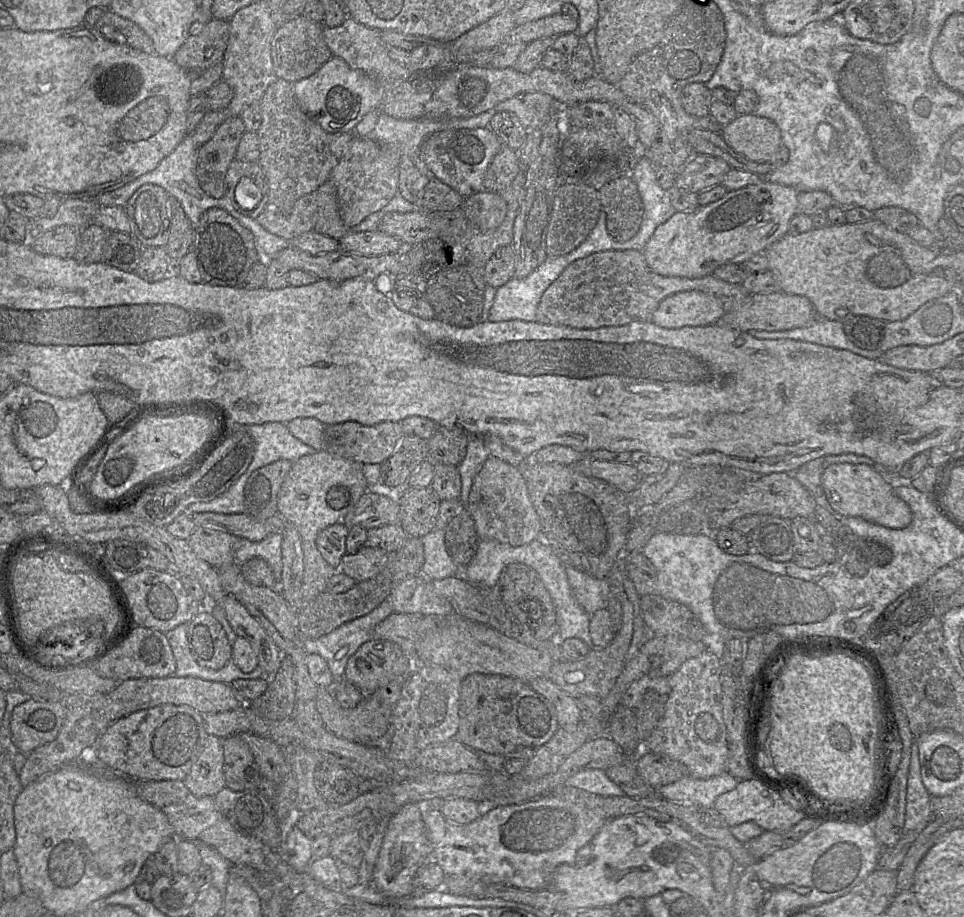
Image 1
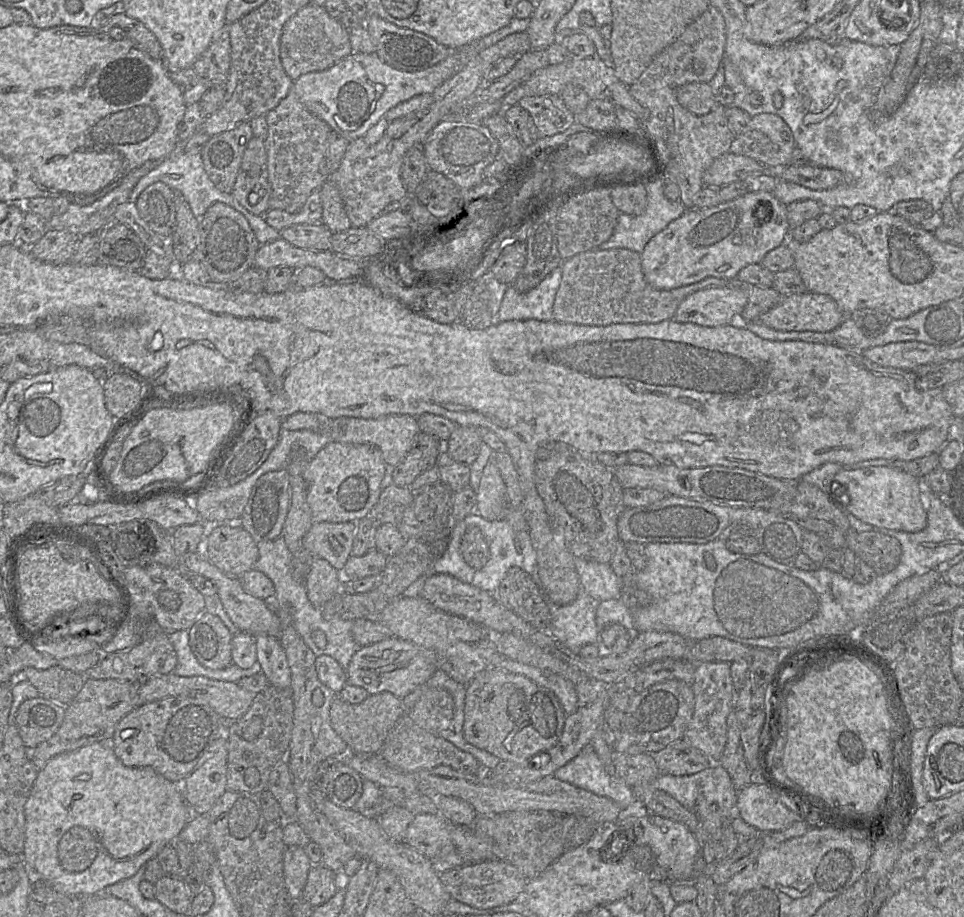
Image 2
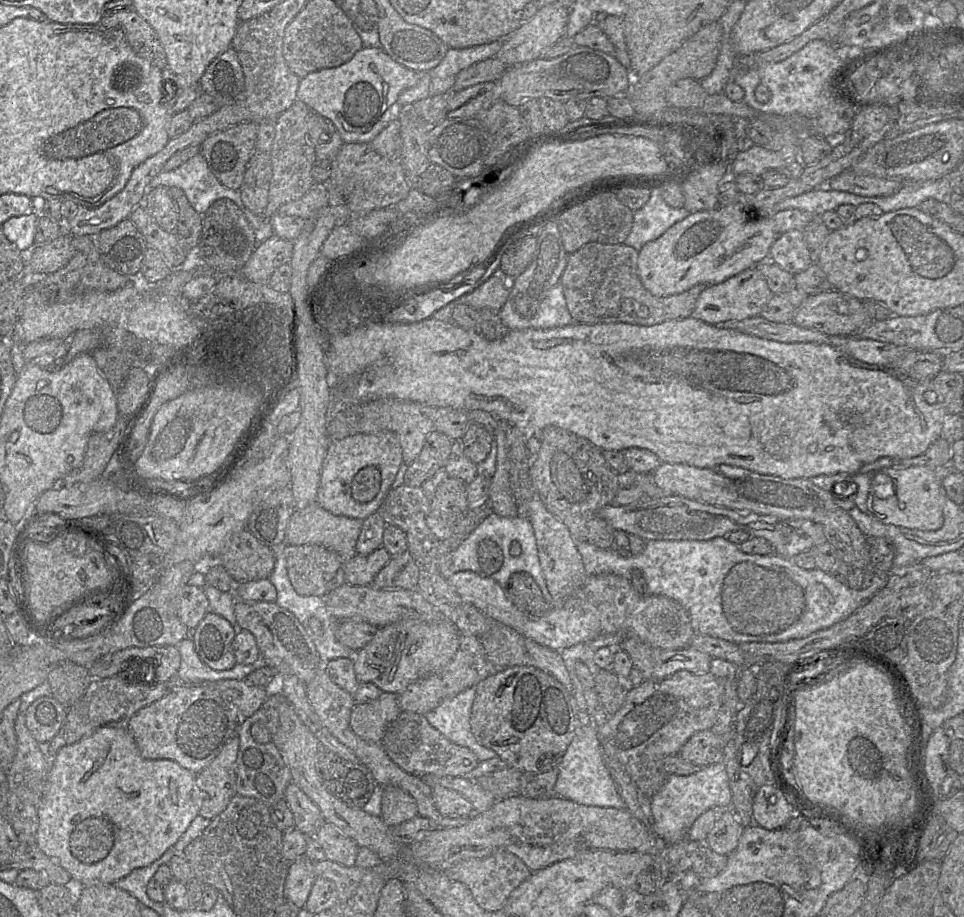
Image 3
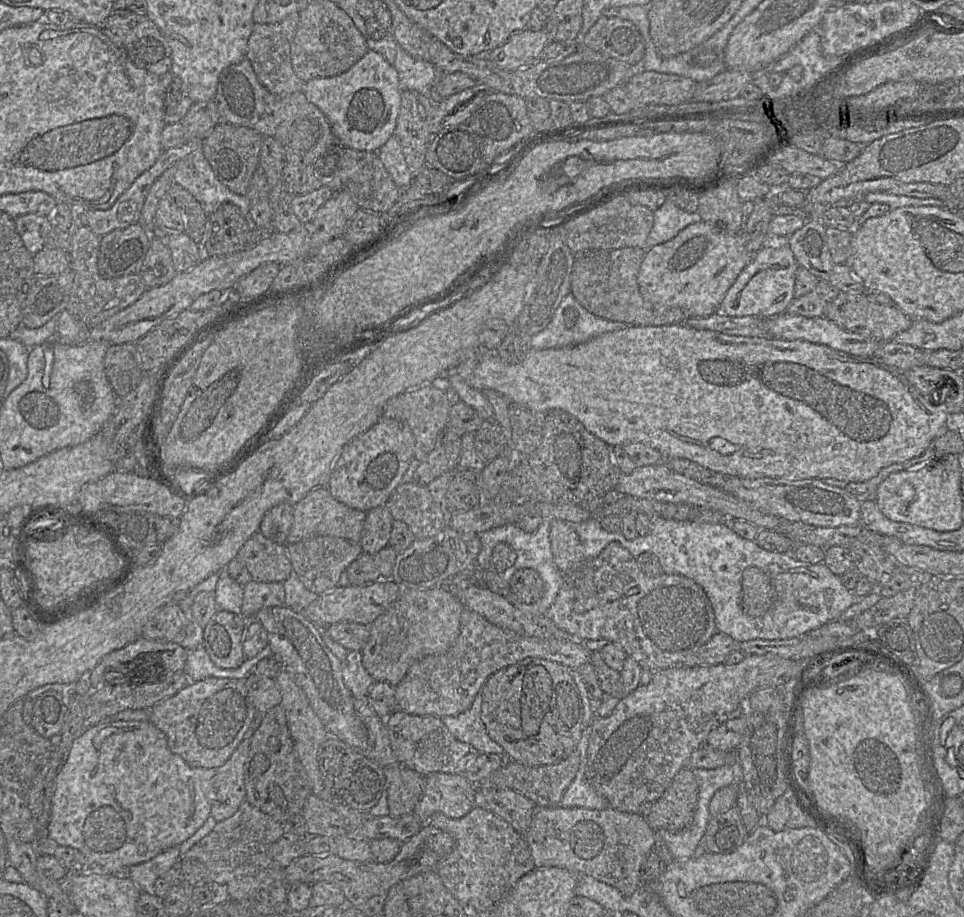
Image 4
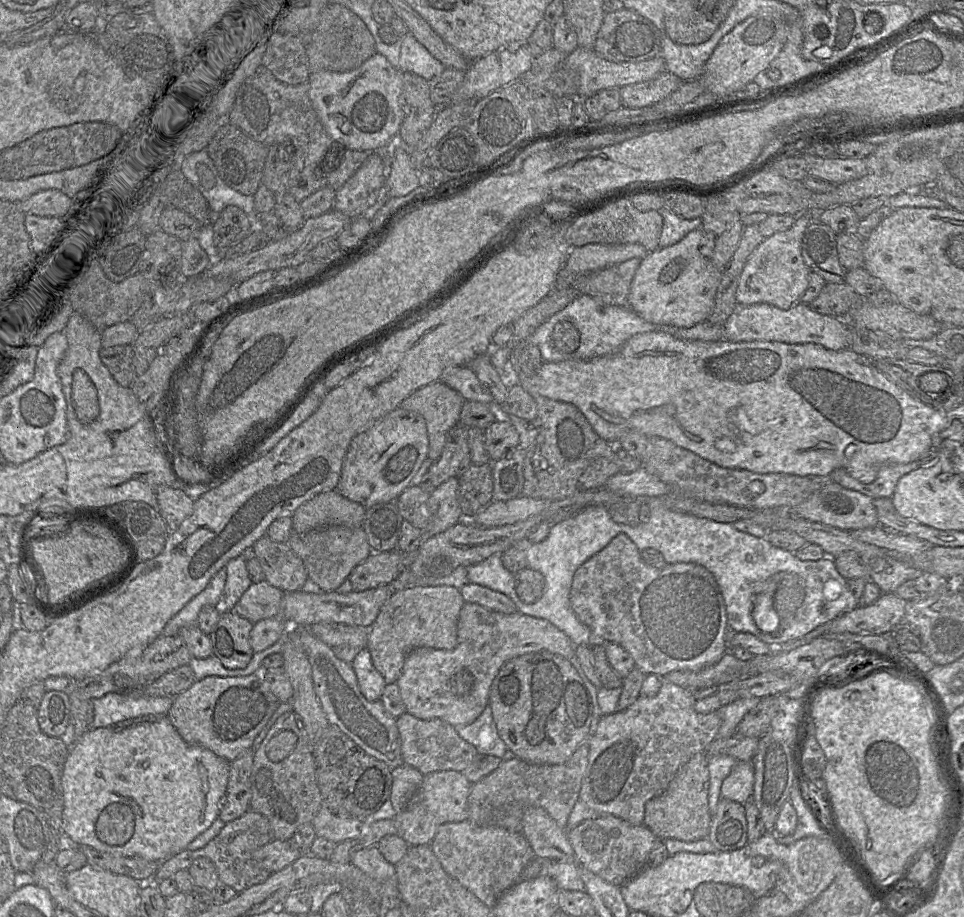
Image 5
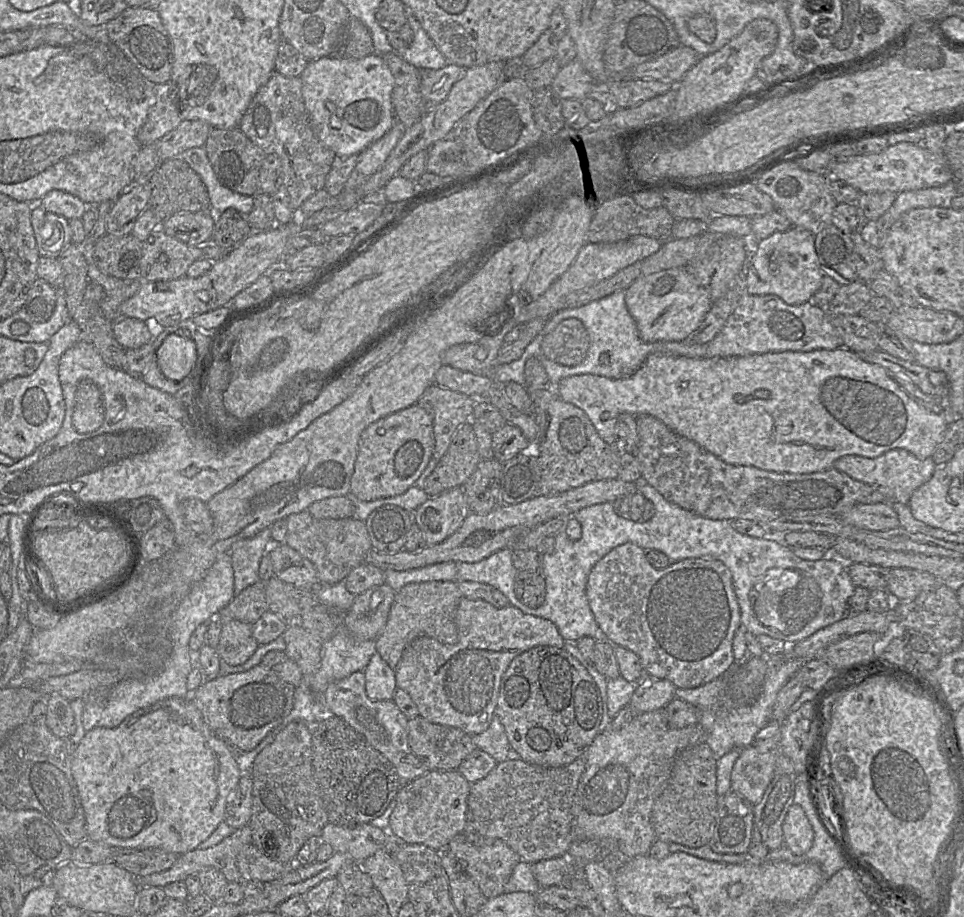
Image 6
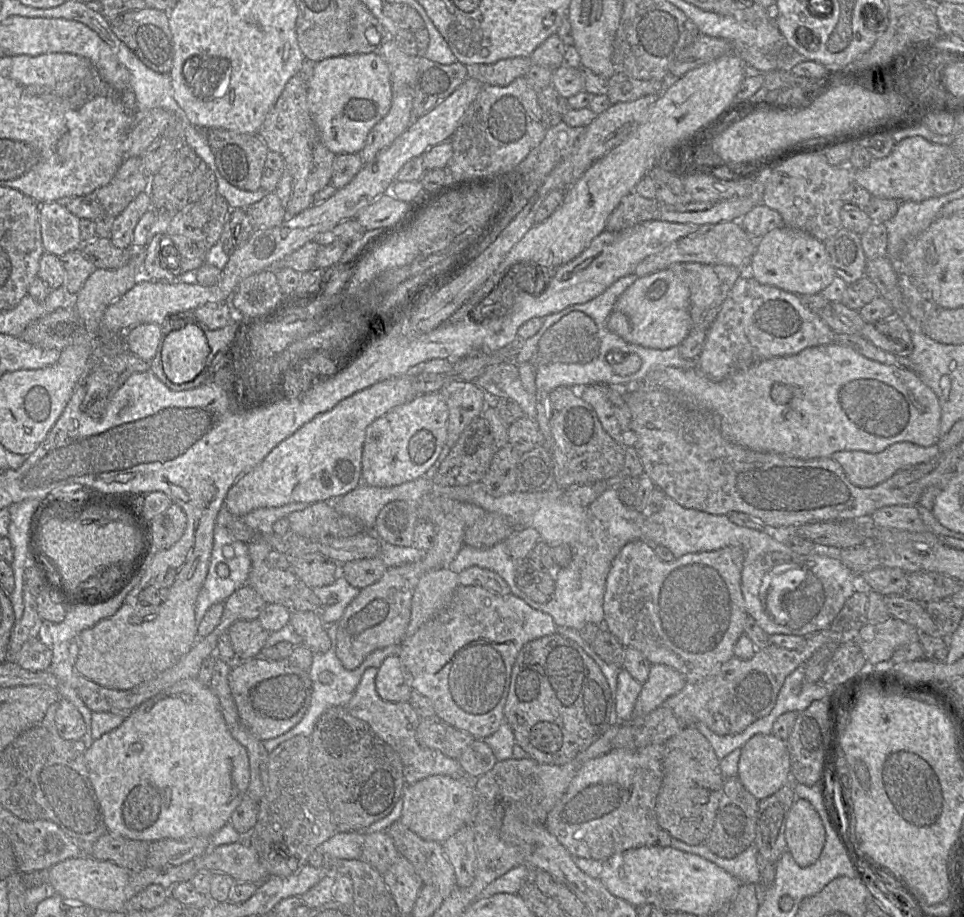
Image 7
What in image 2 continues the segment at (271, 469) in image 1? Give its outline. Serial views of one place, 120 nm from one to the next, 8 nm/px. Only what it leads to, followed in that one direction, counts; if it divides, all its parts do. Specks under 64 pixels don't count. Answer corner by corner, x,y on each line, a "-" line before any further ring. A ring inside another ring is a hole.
280,469
263,474
254,484
247,504
239,519
241,525
256,543
274,540
282,535
284,520
290,501
290,484
287,470

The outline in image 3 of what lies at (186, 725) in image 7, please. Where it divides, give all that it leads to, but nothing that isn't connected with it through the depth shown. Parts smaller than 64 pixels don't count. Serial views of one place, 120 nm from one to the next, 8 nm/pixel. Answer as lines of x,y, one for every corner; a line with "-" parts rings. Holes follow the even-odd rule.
98,728
87,737
73,744
63,746
58,750
51,762
46,787
38,809
39,825
35,844
47,856
56,859
70,873
76,890
89,884
114,884
130,874
134,869
151,864
172,847
187,830
194,818
199,815
201,802
202,793
196,786
196,774
183,768
173,760
143,758
127,728

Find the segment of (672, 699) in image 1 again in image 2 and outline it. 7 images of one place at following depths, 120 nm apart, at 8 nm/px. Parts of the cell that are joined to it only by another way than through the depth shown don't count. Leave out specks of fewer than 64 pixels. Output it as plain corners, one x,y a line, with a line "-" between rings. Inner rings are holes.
723,661
702,662
696,665
692,682
694,711
682,739
700,750
711,763
720,763
727,742
727,717
733,708
733,683
730,663

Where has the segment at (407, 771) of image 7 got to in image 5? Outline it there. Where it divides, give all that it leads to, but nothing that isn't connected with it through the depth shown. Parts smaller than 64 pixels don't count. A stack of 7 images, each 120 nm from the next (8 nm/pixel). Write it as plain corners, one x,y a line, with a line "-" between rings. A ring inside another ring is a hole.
287,624
287,631
295,633
299,639
304,653
306,654
312,670
312,679
315,693
319,698
322,709
329,724
336,725
360,746
370,756
385,762
391,769
404,763
401,754
401,739
397,728
396,718
384,707
380,700
368,701
361,693
355,671
350,664
338,659
332,648
315,637
308,629
308,626
296,626

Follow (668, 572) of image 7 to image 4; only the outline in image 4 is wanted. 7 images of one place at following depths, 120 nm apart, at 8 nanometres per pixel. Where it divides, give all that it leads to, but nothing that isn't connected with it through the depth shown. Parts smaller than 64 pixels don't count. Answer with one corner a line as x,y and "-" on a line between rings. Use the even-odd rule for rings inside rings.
619,542
610,543
597,557
564,574
561,588
546,617
558,628
580,639
610,641
642,668
653,671
679,665
717,633
713,607
699,584
680,574
646,575
637,559

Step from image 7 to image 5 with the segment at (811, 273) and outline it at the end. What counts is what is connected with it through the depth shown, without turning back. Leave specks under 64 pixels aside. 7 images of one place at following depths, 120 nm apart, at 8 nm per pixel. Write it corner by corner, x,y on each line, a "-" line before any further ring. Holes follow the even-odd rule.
801,213
788,230
764,238
746,261
739,278
736,290
738,305
766,303
788,310
800,301
808,286
810,272
801,254
801,241
809,224
816,220
817,213

